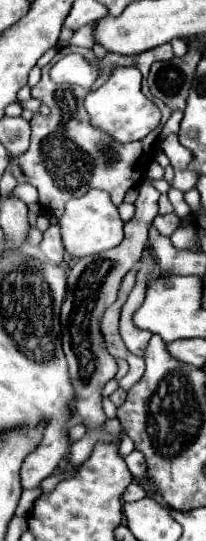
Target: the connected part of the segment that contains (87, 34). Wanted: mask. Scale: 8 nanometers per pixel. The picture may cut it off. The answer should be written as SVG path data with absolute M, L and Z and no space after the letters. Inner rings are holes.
M89 23L89 25L85 25L85 27L81 27L79 31L75 31L75 33L73 33L73 37L71 37L71 41L69 41L69 43L65 43L65 45L57 45L57 47L59 47L59 49L69 47L69 45L93 47L93 45L95 45L95 39L93 39L93 35L95 35L95 25L97 25L97 23Z

